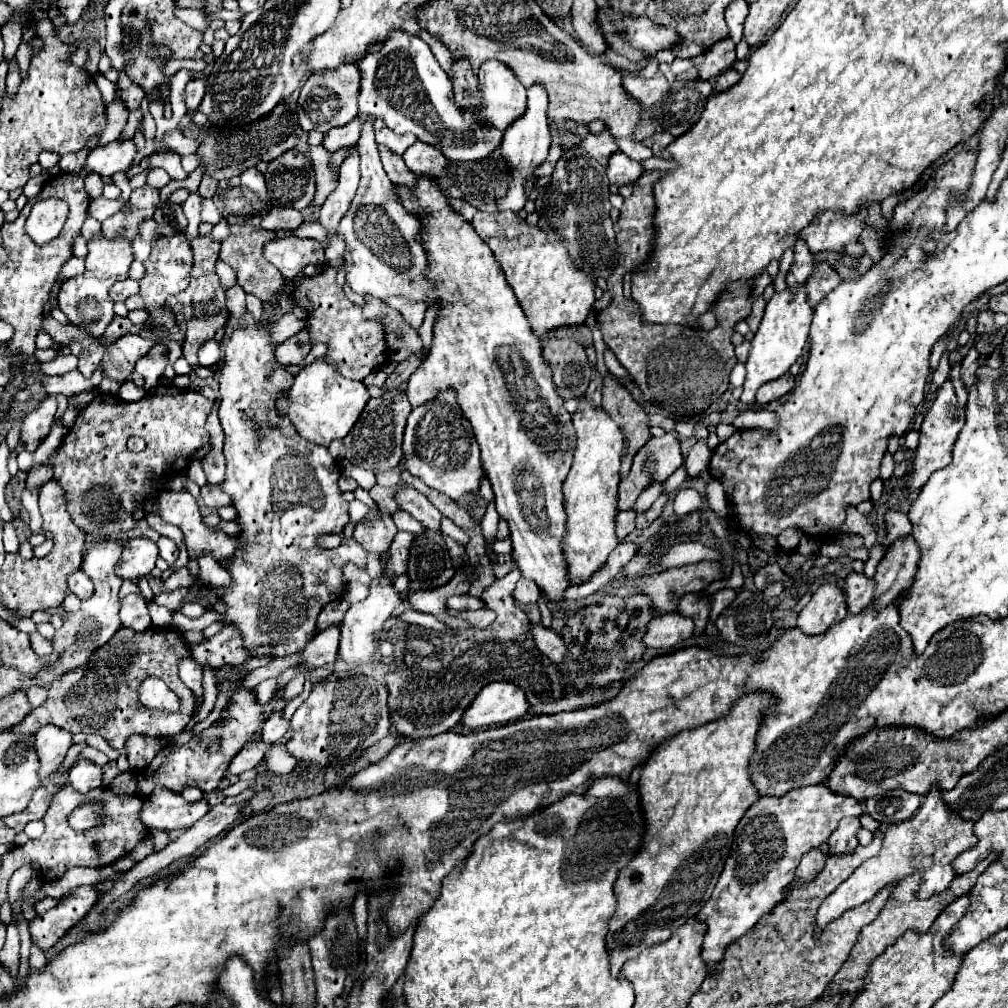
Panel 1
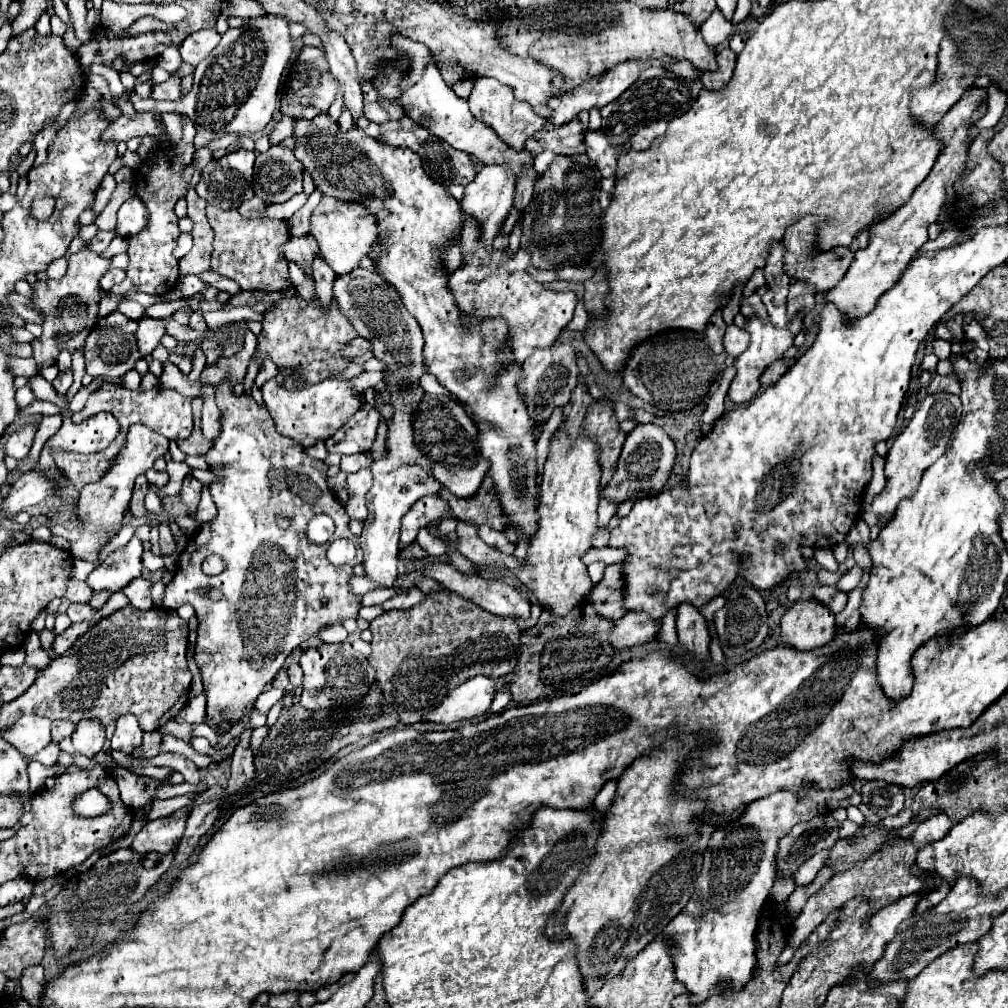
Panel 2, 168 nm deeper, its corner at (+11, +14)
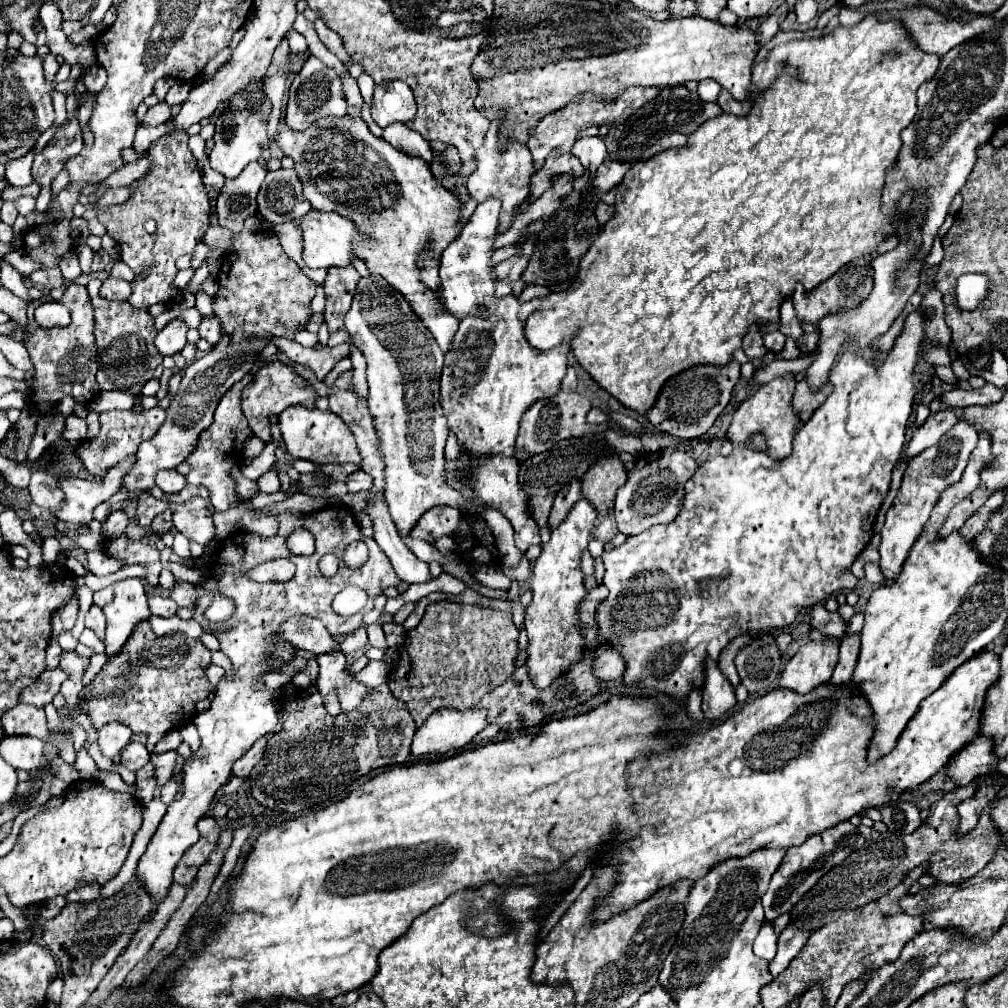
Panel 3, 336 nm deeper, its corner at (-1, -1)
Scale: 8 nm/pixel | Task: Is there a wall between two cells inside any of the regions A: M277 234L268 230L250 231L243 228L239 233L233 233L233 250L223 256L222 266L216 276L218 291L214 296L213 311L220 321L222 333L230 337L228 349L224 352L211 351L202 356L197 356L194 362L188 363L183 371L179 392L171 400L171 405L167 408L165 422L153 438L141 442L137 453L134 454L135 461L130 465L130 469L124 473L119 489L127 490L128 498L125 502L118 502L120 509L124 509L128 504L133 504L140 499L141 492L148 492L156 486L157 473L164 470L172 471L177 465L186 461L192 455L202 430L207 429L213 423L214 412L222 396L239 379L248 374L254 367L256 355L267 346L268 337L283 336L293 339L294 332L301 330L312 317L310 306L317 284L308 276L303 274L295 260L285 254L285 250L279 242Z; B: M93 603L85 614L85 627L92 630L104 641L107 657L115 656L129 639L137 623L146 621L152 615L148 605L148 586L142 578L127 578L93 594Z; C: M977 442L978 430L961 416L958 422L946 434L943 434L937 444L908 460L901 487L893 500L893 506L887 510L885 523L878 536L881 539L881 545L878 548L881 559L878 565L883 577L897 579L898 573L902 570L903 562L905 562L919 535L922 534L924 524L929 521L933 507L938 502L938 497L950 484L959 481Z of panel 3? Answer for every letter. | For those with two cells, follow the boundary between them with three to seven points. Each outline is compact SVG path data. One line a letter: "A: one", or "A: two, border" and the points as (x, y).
A: one
B: two, border (94, 603), (101, 609), (105, 617), (104, 640)
C: one

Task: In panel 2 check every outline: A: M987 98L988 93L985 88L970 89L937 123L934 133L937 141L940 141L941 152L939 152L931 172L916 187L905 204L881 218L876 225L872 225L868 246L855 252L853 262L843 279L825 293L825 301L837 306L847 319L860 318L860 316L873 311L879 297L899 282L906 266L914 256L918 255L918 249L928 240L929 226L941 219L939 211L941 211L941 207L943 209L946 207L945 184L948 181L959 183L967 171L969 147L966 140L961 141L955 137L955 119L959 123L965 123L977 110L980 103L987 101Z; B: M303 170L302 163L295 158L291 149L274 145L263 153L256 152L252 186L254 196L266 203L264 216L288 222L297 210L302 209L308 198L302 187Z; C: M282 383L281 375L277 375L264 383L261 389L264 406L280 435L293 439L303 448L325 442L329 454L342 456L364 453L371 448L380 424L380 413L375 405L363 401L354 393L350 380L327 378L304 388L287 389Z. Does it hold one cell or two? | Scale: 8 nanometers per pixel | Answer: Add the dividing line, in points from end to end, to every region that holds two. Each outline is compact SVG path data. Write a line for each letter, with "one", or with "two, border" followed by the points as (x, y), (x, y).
A: one
B: two, border (302, 192), (294, 194), (283, 202), (266, 204)
C: two, border (363, 401), (357, 410), (325, 441)

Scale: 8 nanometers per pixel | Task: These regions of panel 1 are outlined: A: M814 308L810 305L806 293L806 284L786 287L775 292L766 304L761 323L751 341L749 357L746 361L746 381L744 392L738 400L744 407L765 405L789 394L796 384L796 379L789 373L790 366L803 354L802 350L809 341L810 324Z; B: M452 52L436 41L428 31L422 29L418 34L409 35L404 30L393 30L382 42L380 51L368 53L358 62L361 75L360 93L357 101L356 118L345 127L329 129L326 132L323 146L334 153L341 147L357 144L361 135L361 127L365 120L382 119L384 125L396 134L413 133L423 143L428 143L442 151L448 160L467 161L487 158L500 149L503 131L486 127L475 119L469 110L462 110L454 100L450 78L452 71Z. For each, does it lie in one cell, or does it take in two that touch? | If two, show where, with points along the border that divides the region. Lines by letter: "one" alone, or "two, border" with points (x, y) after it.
A: two, border (788, 372), (765, 382), (754, 395), (755, 404)
B: two, border (416, 34), (429, 46), (439, 66), (449, 77)

